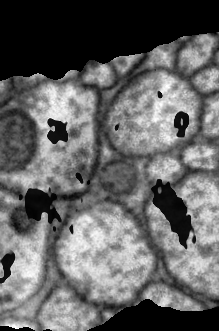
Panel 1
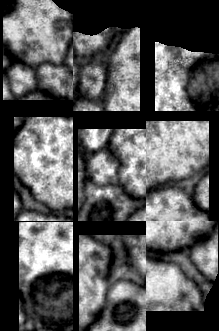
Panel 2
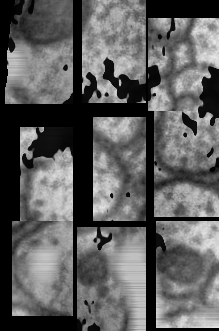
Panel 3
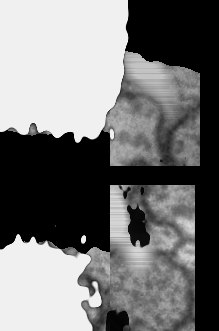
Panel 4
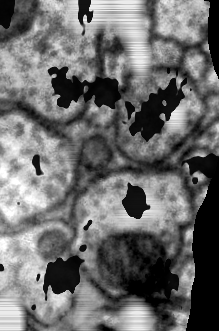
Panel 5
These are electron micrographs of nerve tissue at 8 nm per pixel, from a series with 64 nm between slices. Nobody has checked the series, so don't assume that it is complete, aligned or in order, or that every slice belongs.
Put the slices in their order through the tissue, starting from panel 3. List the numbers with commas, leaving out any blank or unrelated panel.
3, 2, 1, 4, 5

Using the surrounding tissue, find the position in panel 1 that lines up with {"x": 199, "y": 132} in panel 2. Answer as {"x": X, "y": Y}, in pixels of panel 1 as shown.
{"x": 213, "y": 274}

